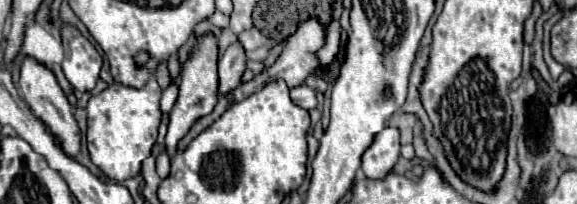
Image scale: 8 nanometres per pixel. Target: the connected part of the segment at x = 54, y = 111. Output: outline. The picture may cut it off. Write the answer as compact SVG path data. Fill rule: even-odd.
M25 58L23 66L21 66L21 78L19 78L19 90L21 90L21 98L27 102L27 106L31 108L31 112L35 114L35 118L39 118L45 128L57 138L61 150L75 158L79 154L79 138L81 138L81 130L73 118L73 110L71 104L67 100L67 96L63 94L63 90L59 90L59 84L55 82L55 76L51 74L51 70L47 70L43 64L39 64L35 58Z

